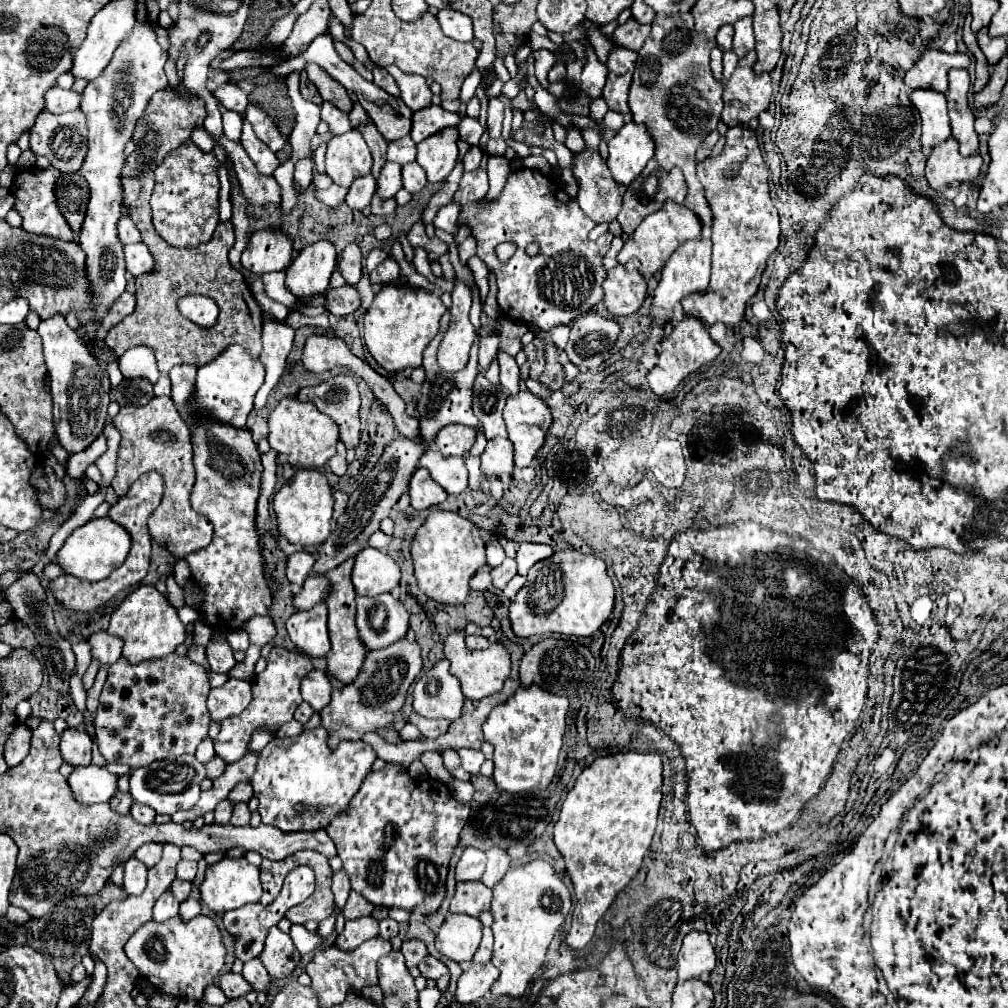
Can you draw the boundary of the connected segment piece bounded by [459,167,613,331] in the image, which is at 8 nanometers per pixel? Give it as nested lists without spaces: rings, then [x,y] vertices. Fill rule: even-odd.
[[[515,169],[493,203],[471,203],[463,207],[459,223],[471,225],[471,235],[477,239],[477,257],[497,275],[497,303],[507,317],[549,331],[559,325],[569,325],[603,301],[601,285],[607,279],[603,255],[609,251],[613,235],[607,231],[591,241],[589,233],[595,229],[595,221],[587,219],[577,199],[569,197],[555,179],[539,169]],[[503,241],[513,241],[517,245],[517,253],[507,263],[499,263],[495,251]],[[529,243],[539,245],[535,257],[525,253]]]

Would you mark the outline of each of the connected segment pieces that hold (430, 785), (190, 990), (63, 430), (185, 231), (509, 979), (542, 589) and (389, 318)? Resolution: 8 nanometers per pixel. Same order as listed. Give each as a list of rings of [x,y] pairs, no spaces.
[[[397,765],[373,771],[363,781],[349,809],[325,829],[337,845],[351,889],[373,905],[399,907],[433,915],[445,899],[447,869],[459,833],[469,819],[469,805],[455,801],[445,783],[431,777],[413,781]]]
[[[197,915],[187,923],[179,917],[165,923],[151,919],[133,933],[125,945],[125,953],[157,991],[175,999],[193,999],[203,1003],[205,989],[215,983],[215,977],[225,965],[227,949],[217,923],[207,915]]]
[[[53,315],[41,321],[37,333],[43,339],[43,355],[49,371],[49,385],[53,395],[55,433],[67,453],[87,449],[103,431],[107,421],[107,407],[111,403],[111,383],[97,359],[81,345],[79,335],[67,325],[63,315]]]
[[[183,143],[171,151],[155,169],[155,189],[151,195],[153,225],[173,247],[197,247],[211,241],[219,223],[219,177],[213,153],[201,151],[195,143]]]
[[[531,861],[521,867],[511,867],[507,875],[493,887],[493,959],[491,963],[499,969],[499,979],[493,983],[491,993],[495,997],[509,995],[521,997],[533,975],[541,969],[545,961],[547,947],[553,935],[561,929],[567,913],[571,909],[571,897],[563,885],[557,871],[547,861]]]
[[[565,549],[531,567],[527,583],[509,607],[509,619],[515,635],[523,639],[545,633],[589,637],[611,617],[613,605],[615,587],[605,561],[595,555],[583,555],[577,549]]]
[[[385,285],[365,313],[365,345],[373,359],[391,373],[407,367],[419,367],[423,351],[439,331],[439,319],[443,313],[445,305],[435,293],[409,285]]]

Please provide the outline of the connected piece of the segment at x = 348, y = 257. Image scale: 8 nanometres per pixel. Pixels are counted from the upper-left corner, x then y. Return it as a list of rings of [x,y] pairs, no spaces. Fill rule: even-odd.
[[[349,243],[345,247],[345,251],[339,257],[339,265],[337,265],[339,273],[345,277],[345,281],[349,285],[357,285],[361,279],[361,269],[363,269],[363,255],[361,255],[361,247],[357,243]]]

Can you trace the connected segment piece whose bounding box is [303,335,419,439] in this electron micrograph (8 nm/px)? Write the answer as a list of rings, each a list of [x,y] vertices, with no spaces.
[[[311,335],[311,337],[307,339],[307,343],[305,343],[303,365],[305,365],[309,371],[313,371],[313,373],[331,371],[331,369],[335,369],[335,367],[341,367],[341,369],[351,371],[351,375],[363,379],[363,381],[367,383],[367,387],[375,393],[375,397],[379,397],[379,399],[387,405],[391,417],[395,419],[397,429],[399,429],[405,437],[409,437],[409,439],[415,439],[415,437],[417,437],[417,433],[419,433],[419,419],[417,419],[417,417],[409,417],[409,415],[405,413],[405,401],[395,393],[391,381],[389,381],[387,377],[379,375],[379,373],[377,373],[371,365],[367,365],[363,359],[355,357],[355,355],[351,353],[351,349],[347,347],[347,343],[345,343],[341,337],[335,337],[335,335],[331,335],[331,337],[329,337],[329,335]]]

